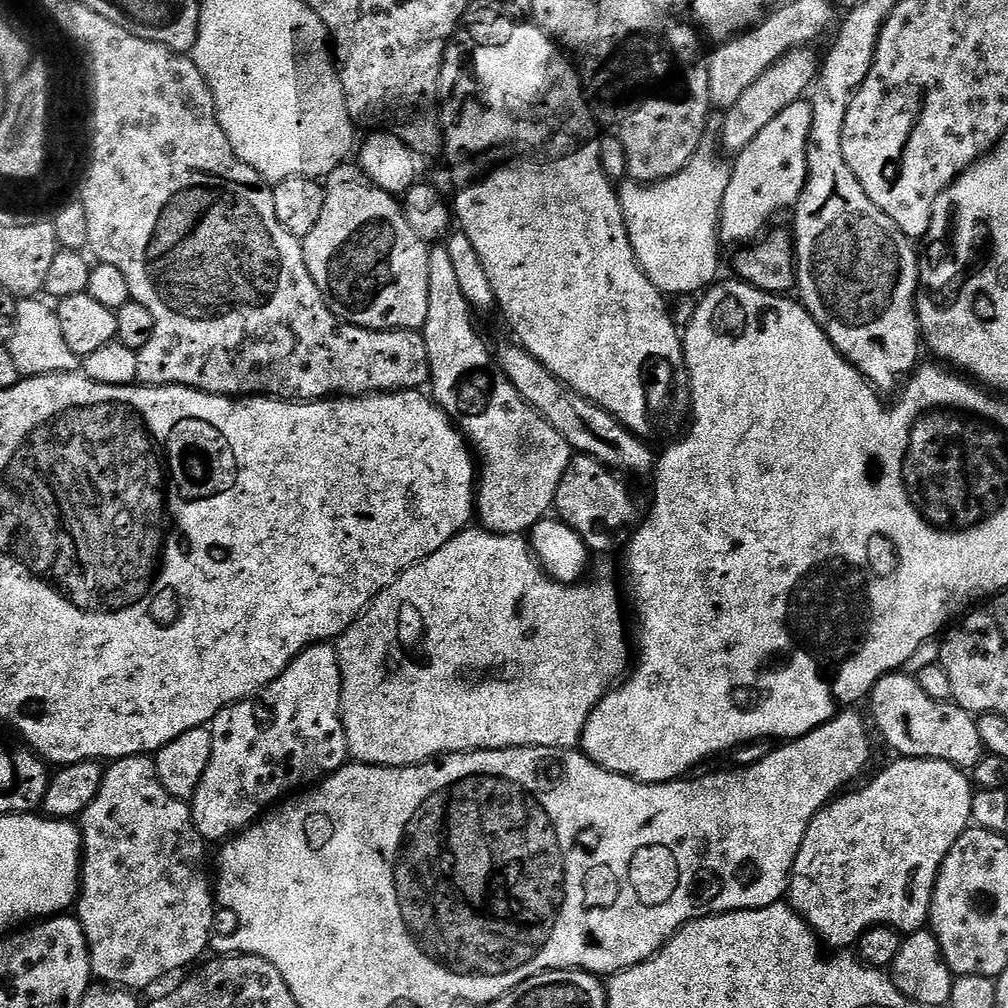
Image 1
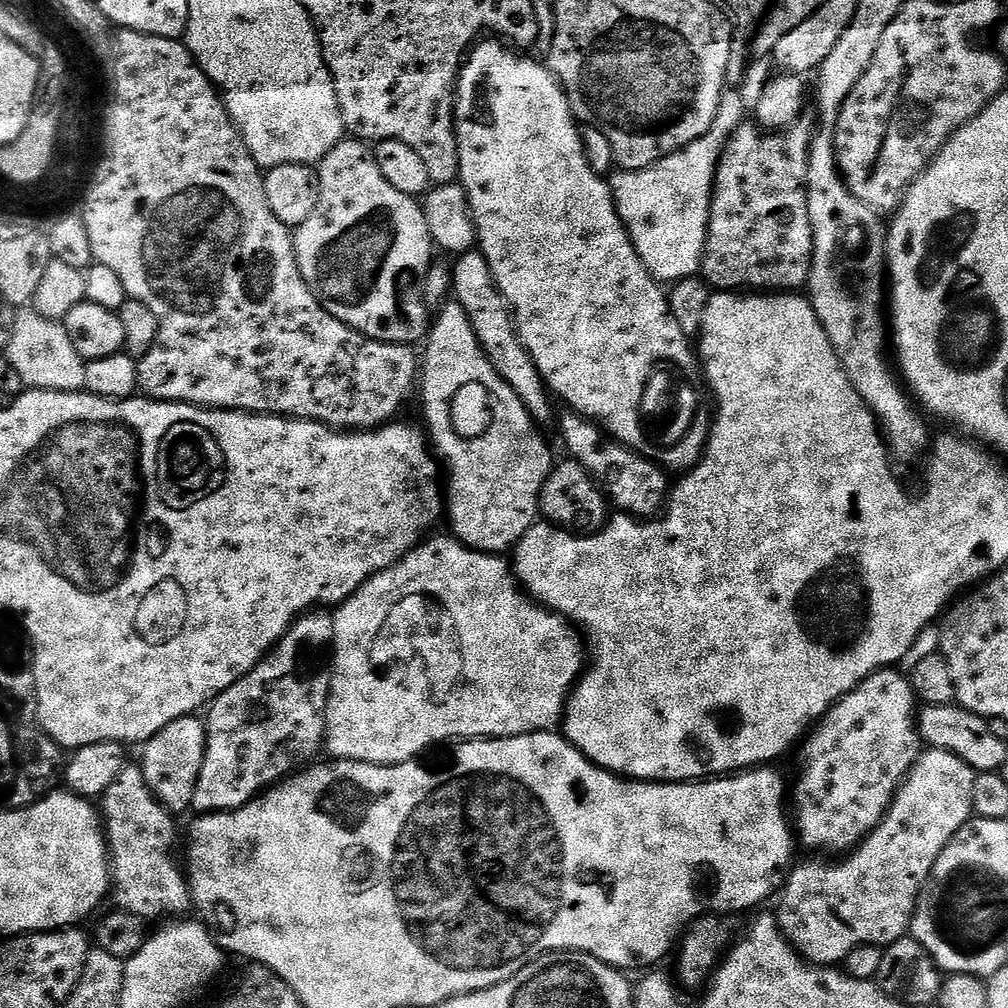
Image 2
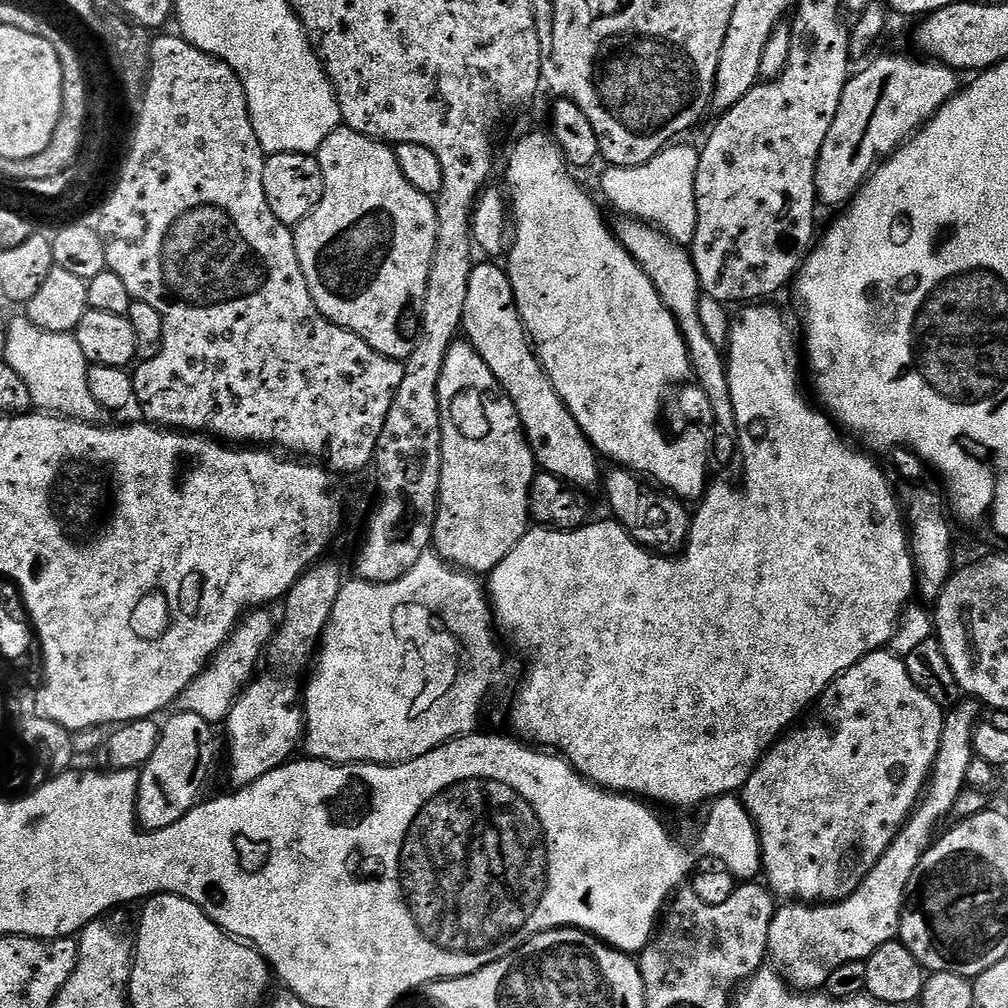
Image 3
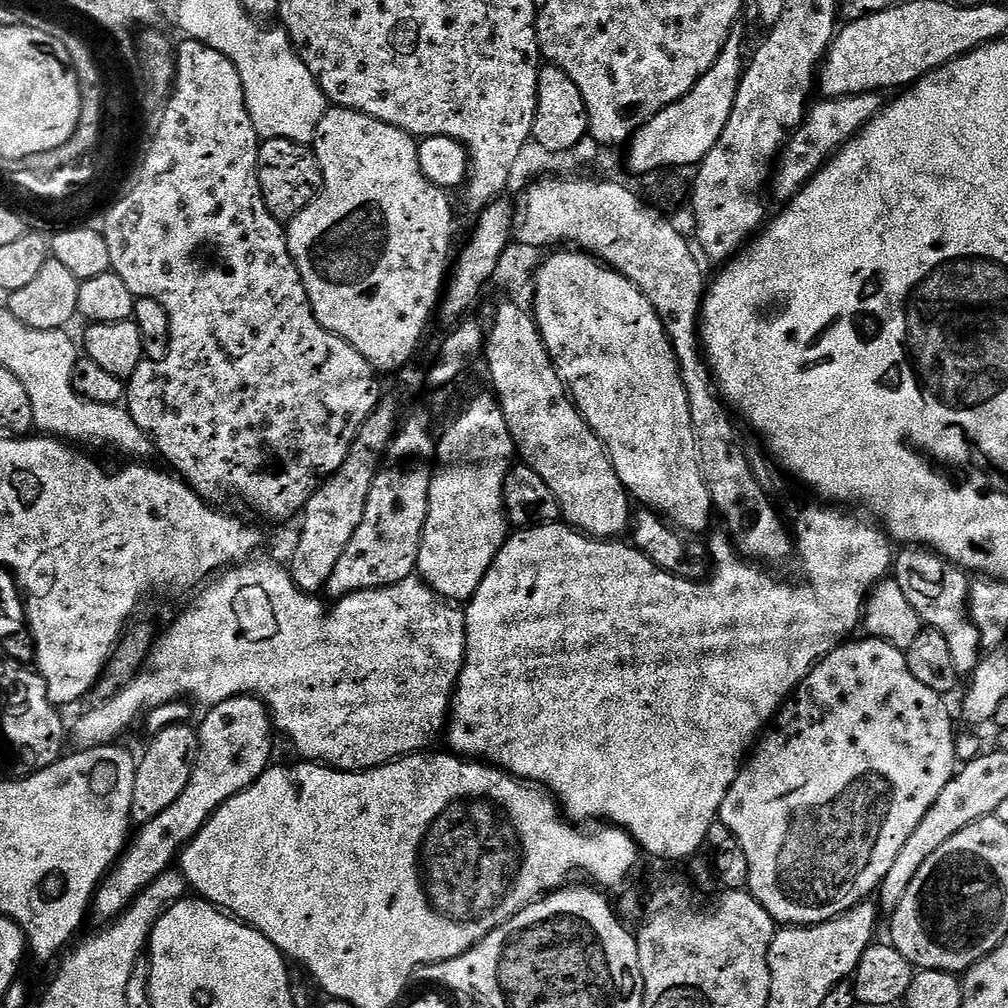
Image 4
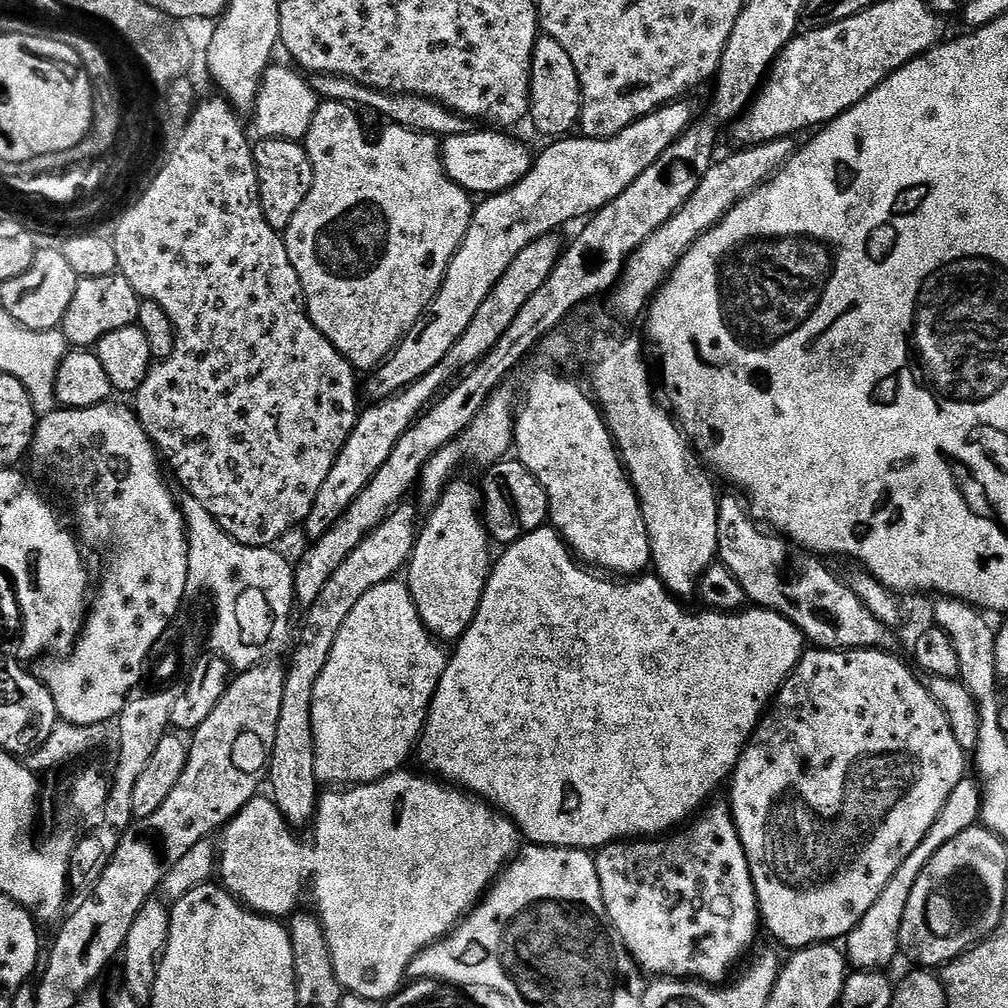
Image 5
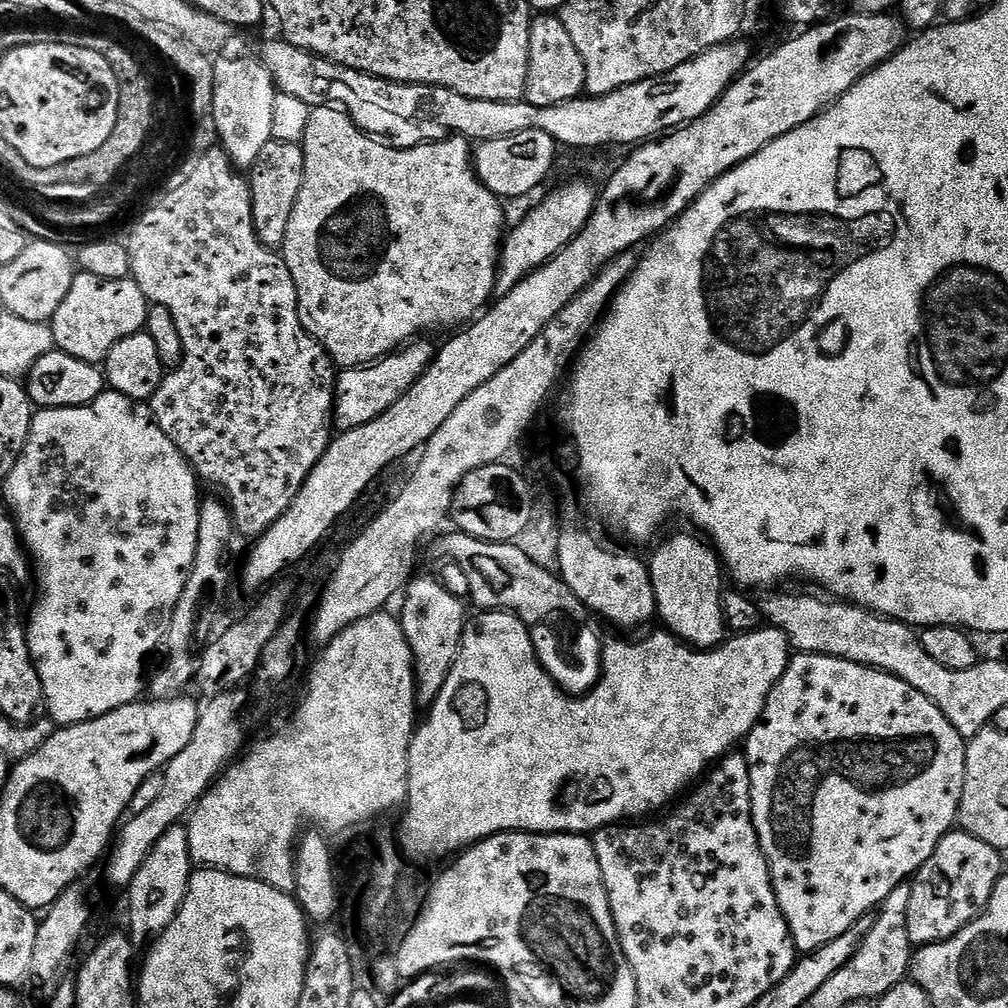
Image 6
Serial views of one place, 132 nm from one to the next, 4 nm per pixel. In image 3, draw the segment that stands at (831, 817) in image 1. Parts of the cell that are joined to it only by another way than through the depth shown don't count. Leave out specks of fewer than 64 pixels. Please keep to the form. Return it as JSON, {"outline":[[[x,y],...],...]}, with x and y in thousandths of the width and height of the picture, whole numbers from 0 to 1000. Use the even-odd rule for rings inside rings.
{"outline":[[[956,692],[938,709],[935,736],[913,797],[905,803],[905,809],[879,847],[875,847],[867,863],[863,863],[847,887],[828,895],[782,895],[771,900],[770,909],[764,915],[762,948],[765,959],[787,981],[816,981],[819,970],[823,970],[831,958],[839,954],[860,953],[871,938],[879,938],[879,935],[892,930],[893,908],[903,871],[917,846],[925,840],[929,820],[945,807],[959,779],[959,764],[966,751],[964,728],[973,713],[972,705],[974,702],[969,695]]]}

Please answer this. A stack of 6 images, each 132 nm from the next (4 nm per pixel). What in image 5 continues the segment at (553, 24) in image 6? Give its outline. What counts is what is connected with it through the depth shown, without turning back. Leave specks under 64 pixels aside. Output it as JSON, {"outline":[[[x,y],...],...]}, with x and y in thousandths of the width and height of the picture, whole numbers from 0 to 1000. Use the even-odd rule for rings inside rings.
{"outline":[[[533,35],[530,54],[528,55],[528,76],[526,77],[526,120],[543,137],[560,137],[566,127],[575,122],[575,103],[577,93],[573,81],[573,69],[569,69],[569,62],[565,54],[550,38]]]}

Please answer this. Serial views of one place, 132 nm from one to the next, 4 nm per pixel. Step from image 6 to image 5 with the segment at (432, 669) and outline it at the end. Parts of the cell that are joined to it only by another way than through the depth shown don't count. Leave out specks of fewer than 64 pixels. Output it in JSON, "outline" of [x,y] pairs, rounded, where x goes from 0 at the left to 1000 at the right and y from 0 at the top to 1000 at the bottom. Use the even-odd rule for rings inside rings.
{"outline":[[[454,480],[445,483],[438,492],[436,500],[424,509],[425,517],[422,520],[420,517],[416,525],[413,544],[403,564],[405,588],[409,591],[411,601],[426,627],[438,637],[451,637],[458,629],[462,629],[478,597],[480,581],[484,577],[484,569],[490,559],[490,548],[488,552],[487,546],[484,545],[484,525],[480,523],[477,485],[471,484],[468,480]]]}

